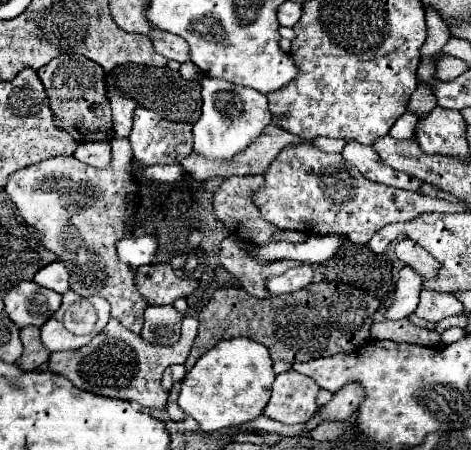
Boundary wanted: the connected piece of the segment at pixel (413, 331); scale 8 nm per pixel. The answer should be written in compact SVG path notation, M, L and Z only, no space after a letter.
M407 319L399 321L383 321L383 323L373 323L371 325L371 337L373 339L389 339L389 341L399 341L399 343L415 343L415 345L441 345L441 337L435 331L417 327L409 323Z

